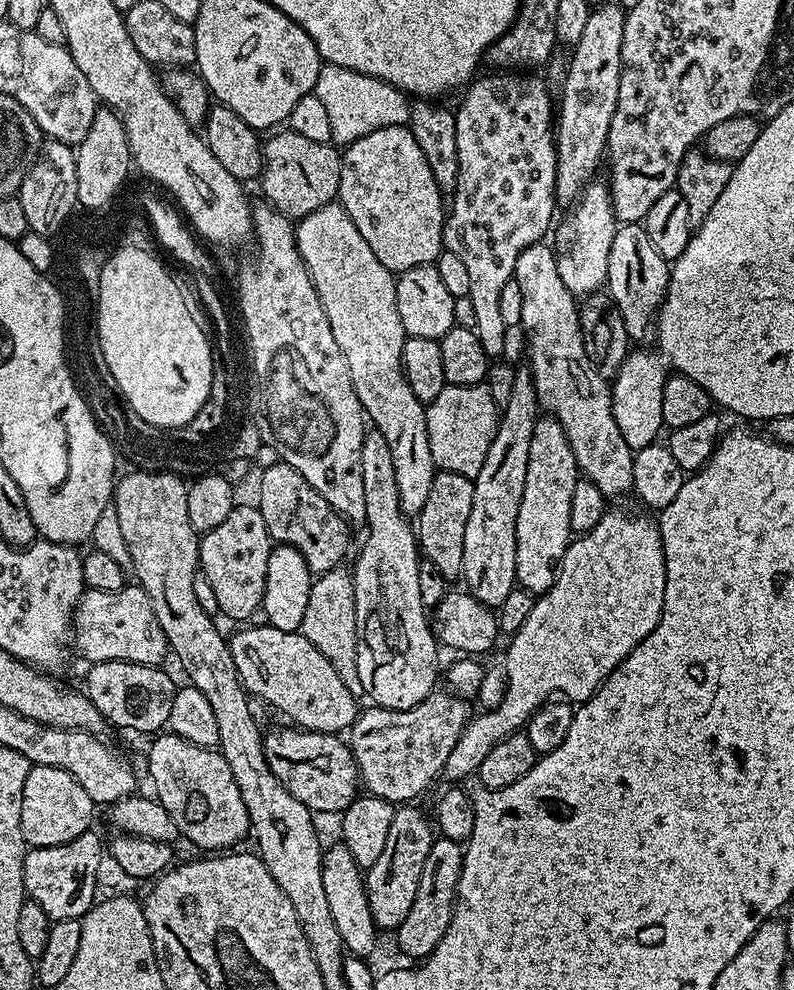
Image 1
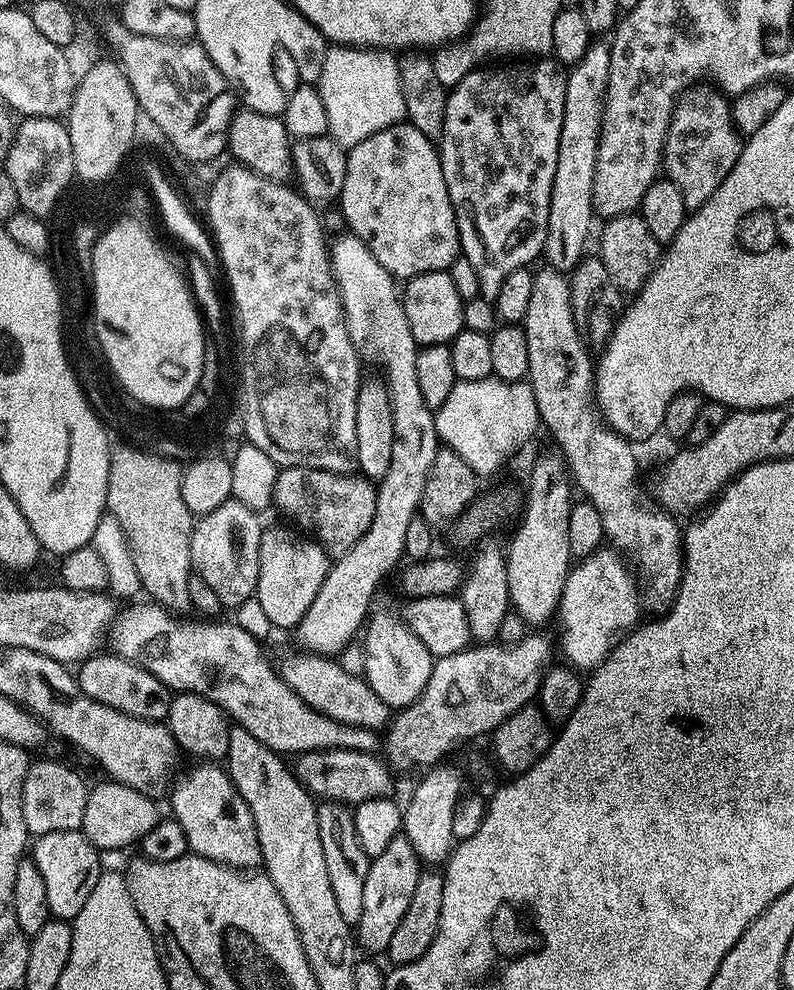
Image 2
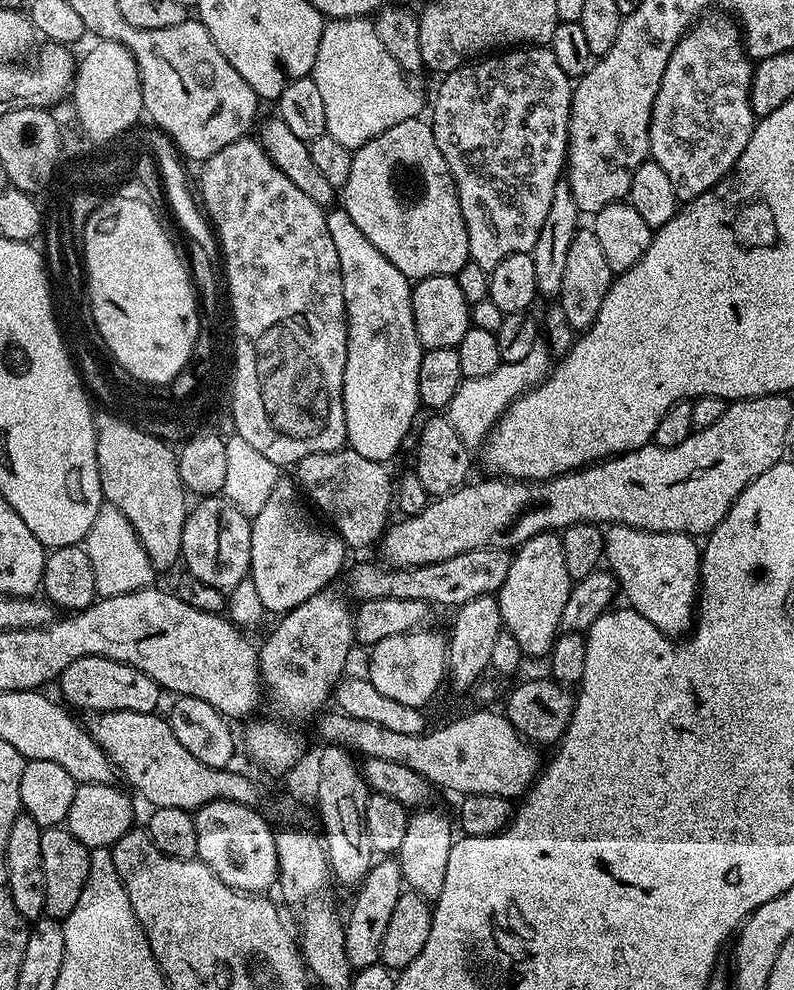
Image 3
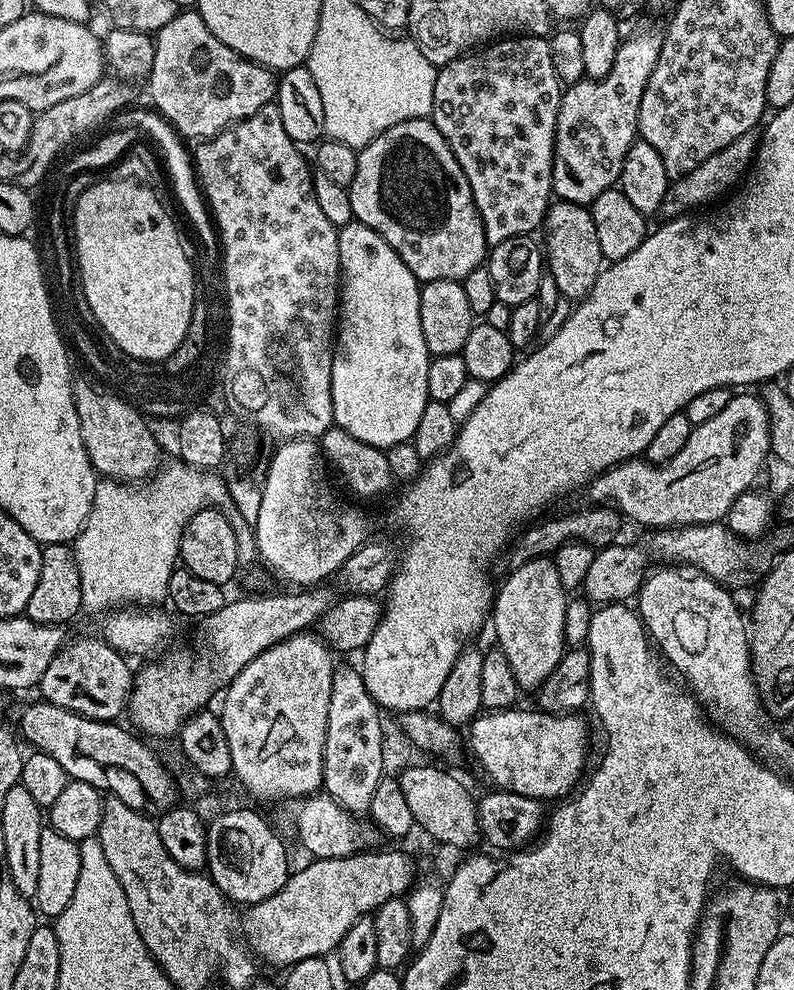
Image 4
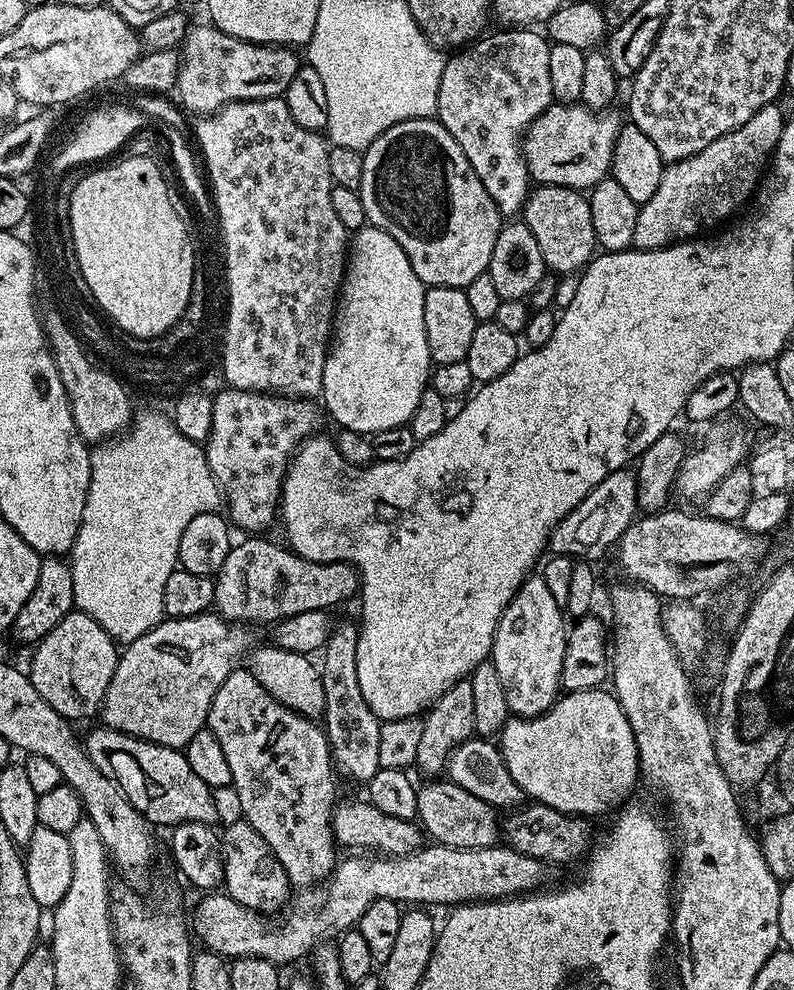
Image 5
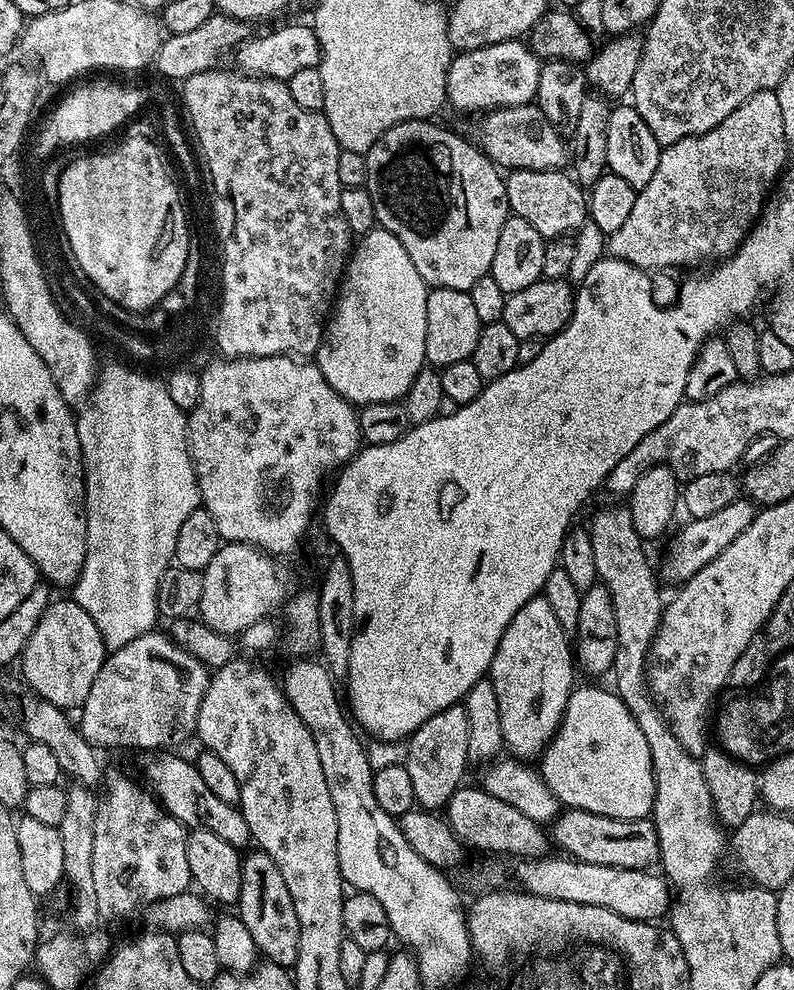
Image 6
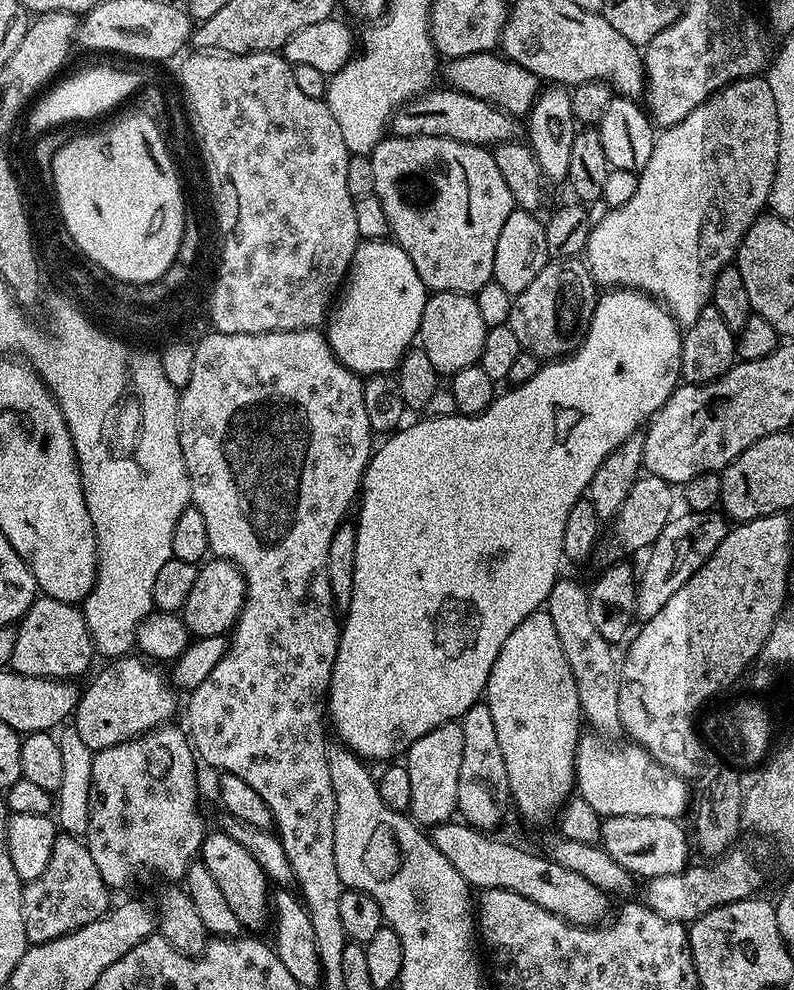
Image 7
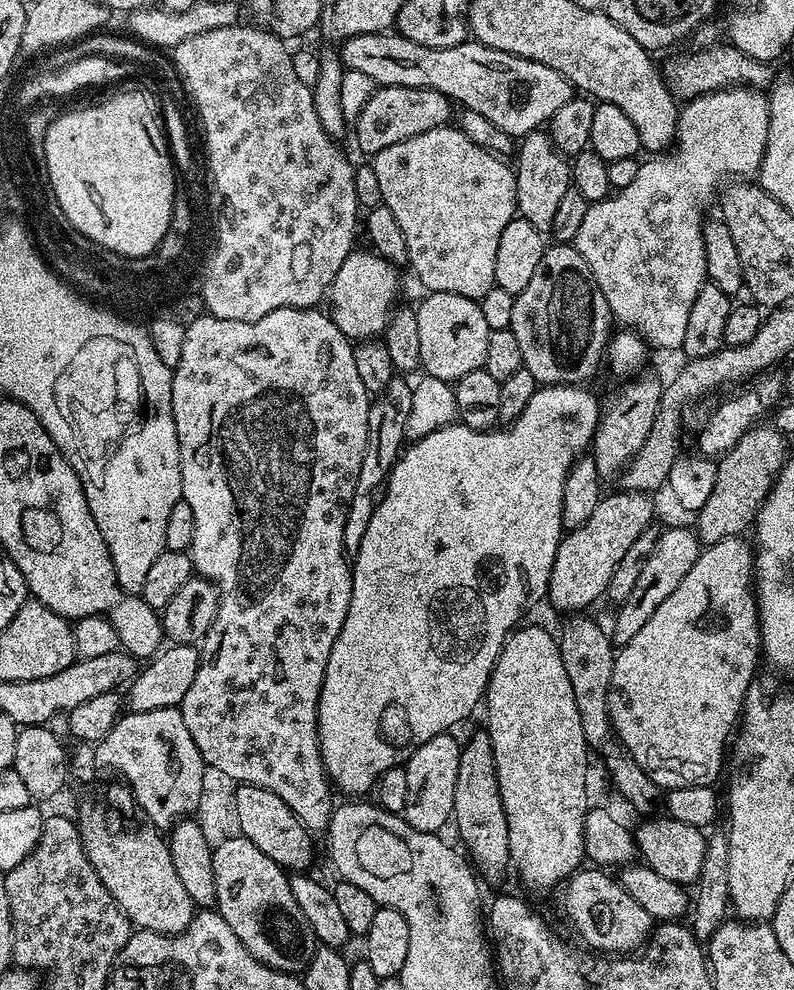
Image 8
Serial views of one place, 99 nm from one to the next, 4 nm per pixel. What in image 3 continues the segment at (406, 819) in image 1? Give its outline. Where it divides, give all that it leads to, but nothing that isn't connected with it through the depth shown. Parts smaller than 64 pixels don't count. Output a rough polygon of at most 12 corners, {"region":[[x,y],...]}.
{"region":[[380,858],[346,912],[353,970],[380,963],[406,890],[400,861]]}

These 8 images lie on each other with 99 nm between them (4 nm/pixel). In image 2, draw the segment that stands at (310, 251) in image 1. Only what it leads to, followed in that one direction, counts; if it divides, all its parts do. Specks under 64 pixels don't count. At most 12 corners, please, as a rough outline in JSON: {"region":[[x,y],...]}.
{"region":[[354,235],[330,255],[352,345],[376,356],[394,450],[370,530],[294,629],[336,658],[405,555],[438,441],[397,281]]}

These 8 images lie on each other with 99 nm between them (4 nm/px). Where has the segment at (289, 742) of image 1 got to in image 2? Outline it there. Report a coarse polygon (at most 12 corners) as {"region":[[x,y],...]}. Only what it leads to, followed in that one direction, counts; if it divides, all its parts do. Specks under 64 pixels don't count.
{"region":[[335,748],[295,757],[321,801],[355,806],[393,795],[379,755]]}

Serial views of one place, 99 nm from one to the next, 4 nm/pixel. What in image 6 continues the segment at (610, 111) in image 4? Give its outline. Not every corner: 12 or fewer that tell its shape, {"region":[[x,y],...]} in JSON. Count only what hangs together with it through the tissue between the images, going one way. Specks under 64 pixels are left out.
{"region":[[536,103],[479,117],[481,152],[504,170],[560,170],[565,137]]}

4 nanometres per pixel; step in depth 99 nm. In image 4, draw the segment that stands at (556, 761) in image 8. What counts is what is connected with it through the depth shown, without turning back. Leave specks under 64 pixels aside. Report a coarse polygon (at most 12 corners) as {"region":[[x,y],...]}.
{"region":[[548,556],[499,585],[495,643],[522,690],[535,690],[566,645],[569,597]]}

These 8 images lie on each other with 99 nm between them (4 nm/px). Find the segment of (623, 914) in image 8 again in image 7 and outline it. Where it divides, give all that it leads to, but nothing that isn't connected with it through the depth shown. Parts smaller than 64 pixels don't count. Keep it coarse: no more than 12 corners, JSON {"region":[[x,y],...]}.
{"region":[[463,822],[430,835],[473,889],[497,888],[571,924],[610,900],[582,874]]}

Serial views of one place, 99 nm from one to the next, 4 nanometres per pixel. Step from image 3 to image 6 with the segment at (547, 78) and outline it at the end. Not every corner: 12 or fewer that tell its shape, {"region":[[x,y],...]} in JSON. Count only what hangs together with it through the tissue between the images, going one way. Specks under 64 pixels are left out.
{"region":[[523,39],[456,52],[447,103],[531,104],[542,61]]}

